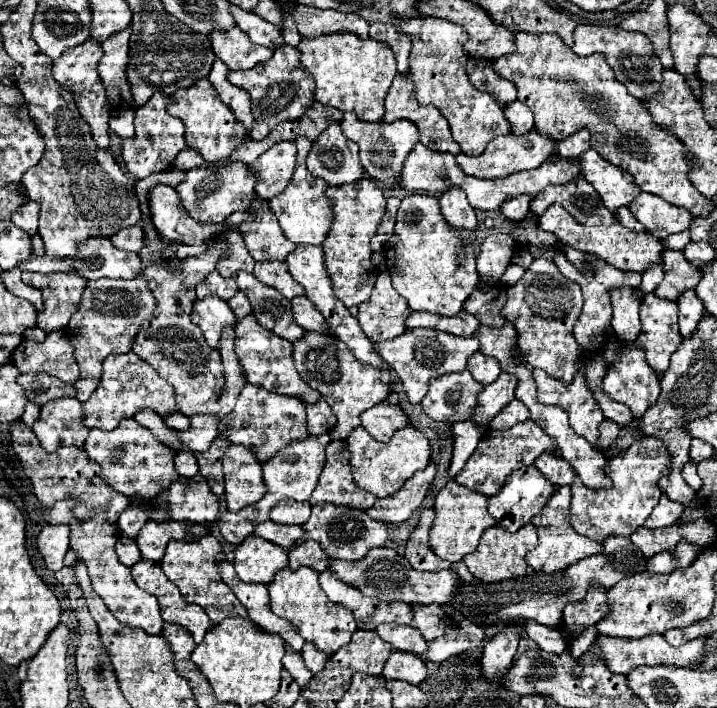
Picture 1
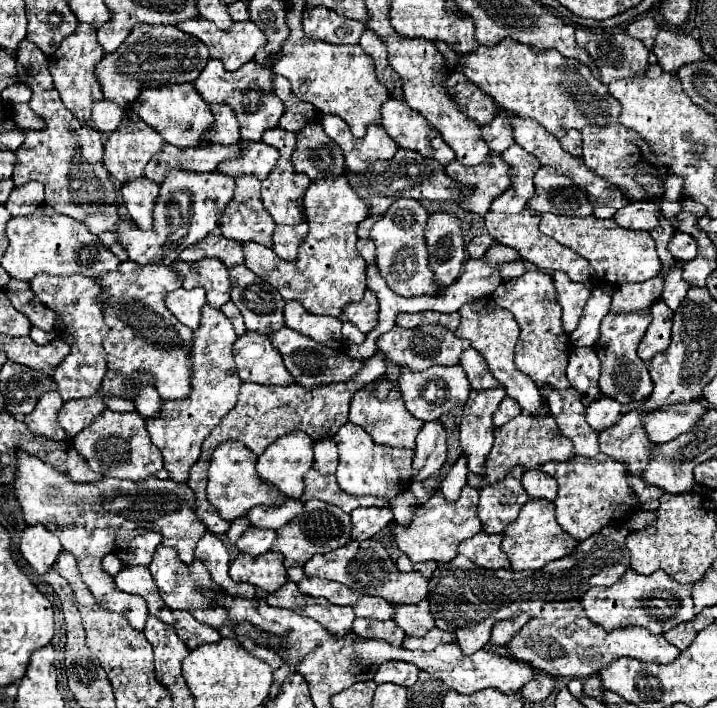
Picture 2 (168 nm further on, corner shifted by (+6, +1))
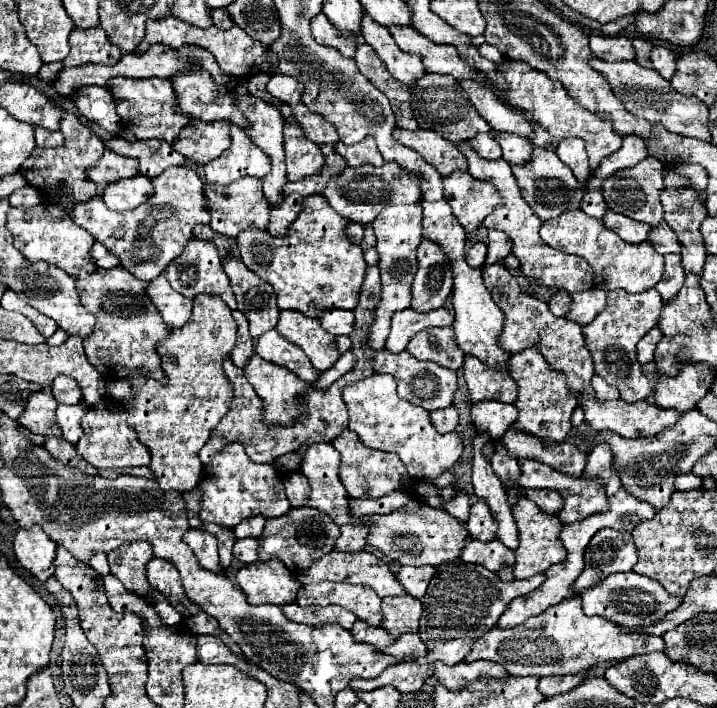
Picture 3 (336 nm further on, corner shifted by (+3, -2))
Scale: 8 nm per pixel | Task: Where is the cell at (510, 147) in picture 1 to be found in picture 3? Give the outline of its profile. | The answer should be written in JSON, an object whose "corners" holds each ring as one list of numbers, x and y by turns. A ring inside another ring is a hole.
{"corners":[[468,172,448,174,442,178,442,184,446,200,466,232,478,228,498,202,502,202,492,182,472,178]]}

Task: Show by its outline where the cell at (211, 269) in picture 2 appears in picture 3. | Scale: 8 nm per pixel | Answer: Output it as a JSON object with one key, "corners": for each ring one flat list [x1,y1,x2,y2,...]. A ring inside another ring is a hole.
{"corners":[[192,238,188,242,188,246,184,248,184,252,166,268,166,278,176,292,180,292,188,298,194,298,198,294,214,294,214,296,220,296,228,304,228,308,236,310,236,300,234,300,234,294,232,294,230,280,226,278,226,272,222,270,218,250,210,242,202,242,202,240]]}

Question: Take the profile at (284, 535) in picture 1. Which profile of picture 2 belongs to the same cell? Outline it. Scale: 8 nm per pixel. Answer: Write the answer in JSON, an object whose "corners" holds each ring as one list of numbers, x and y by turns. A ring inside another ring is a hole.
{"corners":[[249,527,241,537,239,541,235,543,237,549,241,553,249,553,249,555,261,555,261,553,267,553,271,549,271,543,275,541,275,531,271,529,263,529,263,531,257,531,257,527]]}

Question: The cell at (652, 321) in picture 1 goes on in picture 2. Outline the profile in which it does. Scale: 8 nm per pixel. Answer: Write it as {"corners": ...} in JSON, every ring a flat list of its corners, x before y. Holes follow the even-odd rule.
{"corners":[[655,303,651,307,651,315,653,315,653,321,647,329,647,333,643,335,641,343,639,343,639,349,637,349,637,355,647,363,653,359,655,353,659,351,665,351,671,343,671,323,673,323,673,311,663,303]]}

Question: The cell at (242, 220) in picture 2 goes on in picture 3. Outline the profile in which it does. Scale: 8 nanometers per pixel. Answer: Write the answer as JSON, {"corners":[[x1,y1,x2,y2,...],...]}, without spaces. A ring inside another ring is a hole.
{"corners":[[246,176,228,186,206,184,206,196,210,202,210,212,212,212,210,226,214,232,236,238,242,230,248,230,248,228,266,230,268,220,270,220,270,204,262,196,262,180,260,178]]}

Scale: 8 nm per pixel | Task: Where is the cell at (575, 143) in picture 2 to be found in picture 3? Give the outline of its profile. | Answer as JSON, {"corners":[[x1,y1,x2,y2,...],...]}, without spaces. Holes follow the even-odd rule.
{"corners":[[580,138,560,140,558,148,556,148,556,154,564,164,570,166,570,170,574,172,578,182,586,182,586,178,590,176,590,166,588,166,588,156,586,156,584,142]]}

